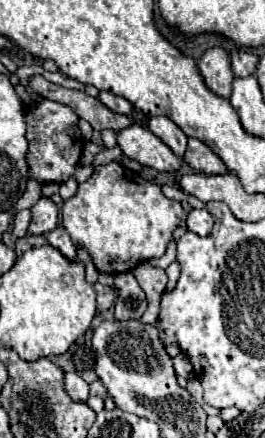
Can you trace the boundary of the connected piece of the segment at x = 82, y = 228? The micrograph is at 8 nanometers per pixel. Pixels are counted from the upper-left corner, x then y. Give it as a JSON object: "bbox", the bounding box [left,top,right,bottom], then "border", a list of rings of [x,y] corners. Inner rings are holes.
{"bbox":[62,162,186,274],"border":[[[110,162],[104,166],[94,166],[92,176],[78,184],[78,192],[68,198],[62,206],[62,226],[68,230],[72,242],[76,246],[82,246],[98,272],[104,274],[124,274],[132,272],[136,264],[150,260],[150,258],[160,258],[166,252],[168,242],[172,240],[172,232],[179,226],[180,220],[184,220],[186,212],[178,200],[170,200],[162,194],[162,186],[144,180],[138,172],[124,168],[118,162]]]}

